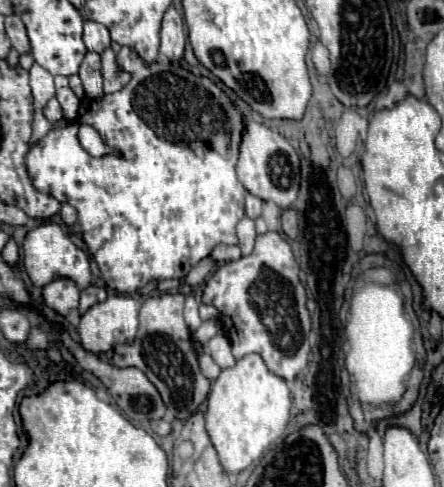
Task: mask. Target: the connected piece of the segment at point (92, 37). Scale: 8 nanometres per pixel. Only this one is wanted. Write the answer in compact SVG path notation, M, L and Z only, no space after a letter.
M84 21L84 45L88 51L102 53L106 47L110 47L108 29L96 21Z

